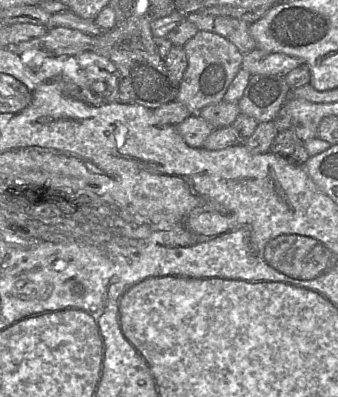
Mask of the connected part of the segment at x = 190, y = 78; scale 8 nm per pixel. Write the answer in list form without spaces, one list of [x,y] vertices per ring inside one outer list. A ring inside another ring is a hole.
[[[198,31],[184,45],[187,68],[179,85],[176,101],[184,104],[191,114],[199,113],[208,105],[223,100],[228,87],[242,67],[242,54],[226,38],[208,31]]]

